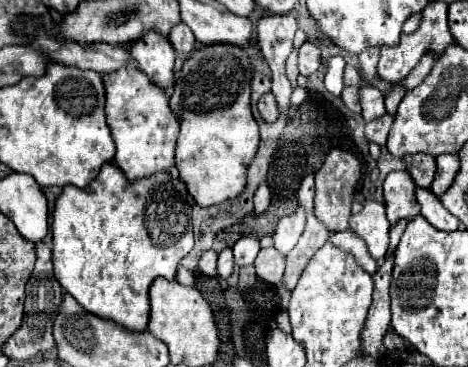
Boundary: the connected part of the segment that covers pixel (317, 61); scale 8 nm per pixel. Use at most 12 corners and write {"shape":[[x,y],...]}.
{"shape":[[305,41],[299,49],[299,71],[309,77],[321,65],[319,47]]}

